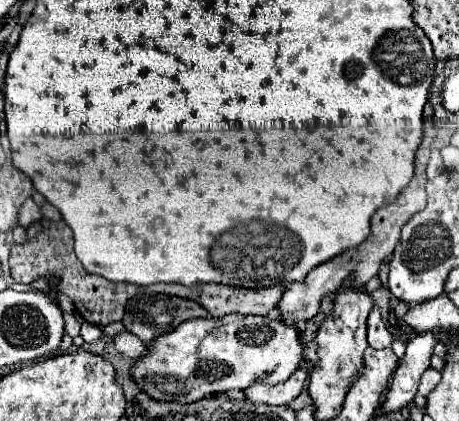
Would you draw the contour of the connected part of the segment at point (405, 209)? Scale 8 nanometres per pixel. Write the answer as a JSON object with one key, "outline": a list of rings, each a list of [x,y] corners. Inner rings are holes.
{"outline":[[[426,125],[424,127],[424,135],[422,135],[422,143],[416,151],[416,159],[414,159],[414,177],[412,181],[402,189],[402,193],[390,203],[390,205],[384,205],[380,207],[374,215],[372,215],[372,233],[370,237],[360,243],[356,249],[350,249],[346,253],[340,253],[336,255],[334,259],[326,261],[324,265],[318,265],[314,271],[308,273],[306,281],[304,283],[288,283],[286,285],[286,291],[282,295],[282,299],[278,301],[278,309],[280,309],[280,317],[282,321],[286,323],[298,323],[298,321],[310,321],[312,317],[318,315],[318,309],[320,309],[320,301],[324,299],[324,295],[332,295],[332,293],[338,293],[344,279],[348,279],[350,275],[354,275],[354,289],[360,289],[364,287],[376,273],[378,273],[378,267],[380,263],[384,261],[384,257],[390,257],[396,243],[400,241],[400,231],[404,227],[404,223],[418,211],[422,211],[426,207],[426,191],[424,191],[424,185],[426,185],[426,163],[428,163],[428,157],[430,157],[430,145],[432,145],[432,139],[434,135],[438,133],[436,125]]]}

